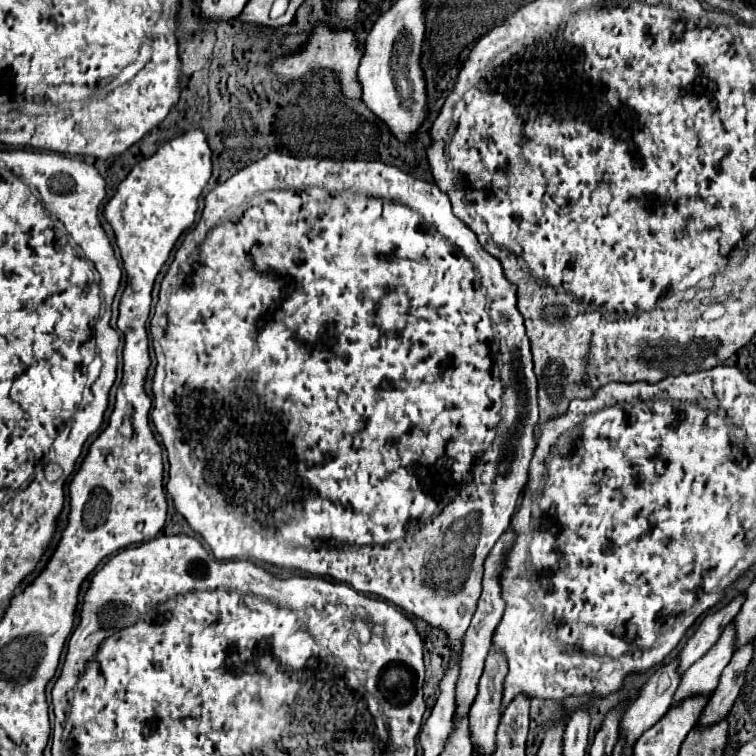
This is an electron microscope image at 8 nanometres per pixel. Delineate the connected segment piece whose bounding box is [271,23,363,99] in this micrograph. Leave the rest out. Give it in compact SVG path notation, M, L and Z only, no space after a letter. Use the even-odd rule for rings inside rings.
M317 25L311 39L307 41L307 45L303 47L303 51L295 53L295 55L287 55L281 59L275 59L271 63L273 71L283 79L289 81L291 77L301 77L305 75L309 69L317 69L317 67L329 67L335 69L341 75L343 81L343 93L349 99L359 99L361 97L361 85L357 83L357 63L361 59L361 51L357 49L357 39L351 31L331 31L327 25Z

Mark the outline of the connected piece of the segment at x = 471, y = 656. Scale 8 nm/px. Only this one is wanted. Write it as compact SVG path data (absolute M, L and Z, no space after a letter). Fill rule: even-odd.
M507 529L505 535L501 535L501 539L495 543L495 547L491 549L489 557L485 559L485 575L483 575L483 593L479 597L479 603L477 603L477 611L473 615L473 621L465 633L465 641L463 641L463 653L461 653L461 661L459 661L459 679L457 679L457 685L455 685L455 715L453 719L459 721L463 719L467 713L469 713L469 707L473 705L475 701L475 695L477 695L477 685L479 685L479 679L481 679L481 673L483 673L483 663L485 663L485 657L489 653L489 647L491 647L491 637L493 637L493 631L505 611L505 601L501 599L501 583L499 583L499 571L501 571L501 561L503 561L503 551L507 547L511 547L513 543L513 531Z

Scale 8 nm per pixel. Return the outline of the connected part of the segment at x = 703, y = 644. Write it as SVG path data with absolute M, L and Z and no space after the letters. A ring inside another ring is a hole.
M737 597L733 599L727 607L719 609L717 613L711 613L707 615L701 625L697 627L695 635L687 641L687 645L683 647L681 655L679 655L679 667L677 667L677 673L683 675L697 659L701 659L721 637L723 629L733 621L733 615L739 611L741 603L743 603L745 597Z

